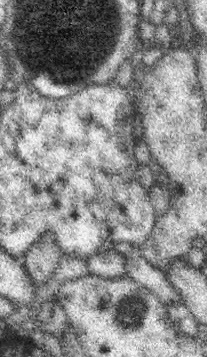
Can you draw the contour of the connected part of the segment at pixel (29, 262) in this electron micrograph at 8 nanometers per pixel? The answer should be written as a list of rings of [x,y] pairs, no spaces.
[[[42,237],[27,250],[22,258],[22,265],[34,285],[34,290],[43,287],[53,277],[60,261],[60,251],[54,237]]]

